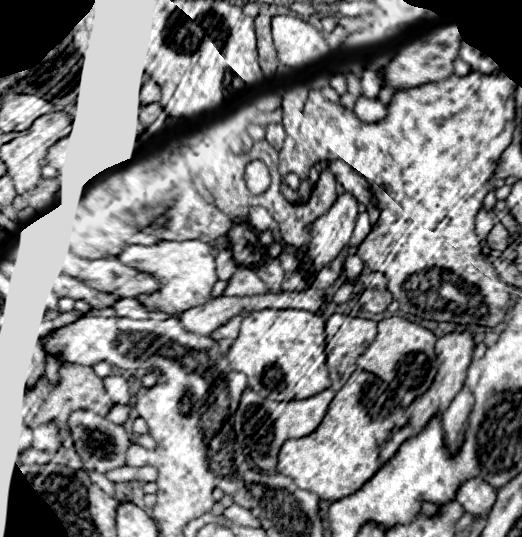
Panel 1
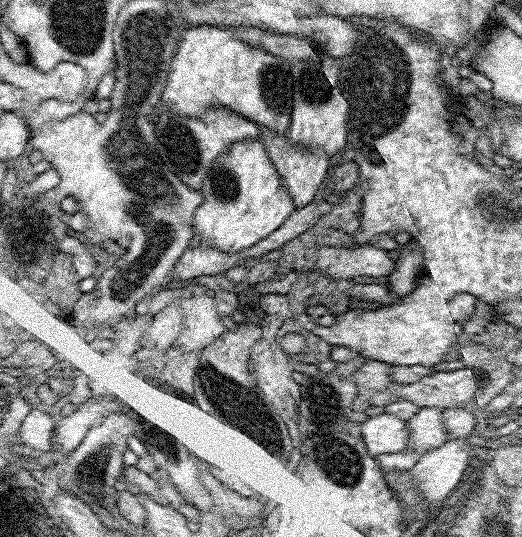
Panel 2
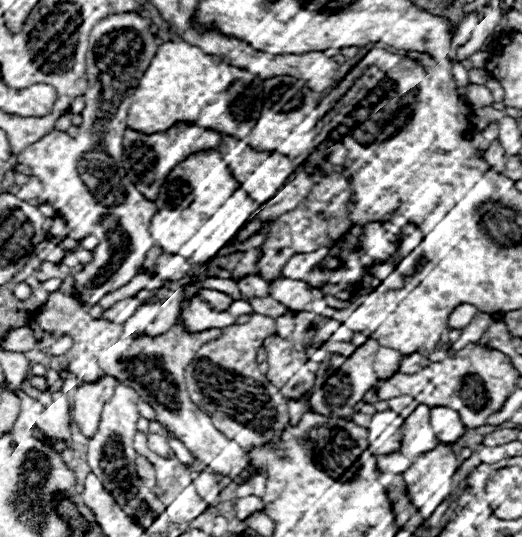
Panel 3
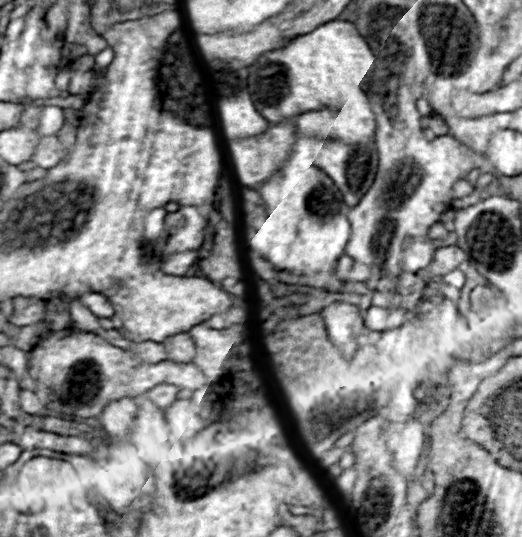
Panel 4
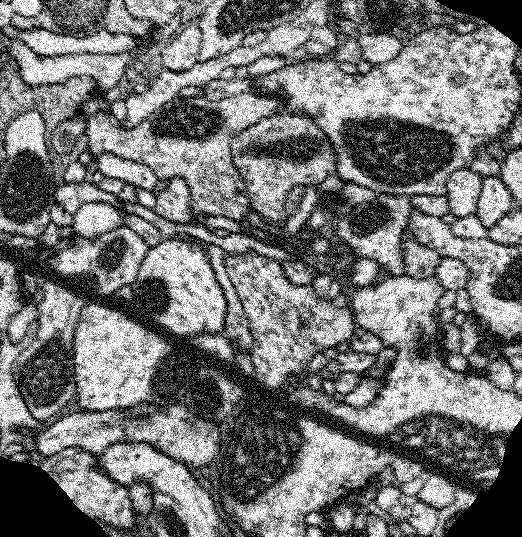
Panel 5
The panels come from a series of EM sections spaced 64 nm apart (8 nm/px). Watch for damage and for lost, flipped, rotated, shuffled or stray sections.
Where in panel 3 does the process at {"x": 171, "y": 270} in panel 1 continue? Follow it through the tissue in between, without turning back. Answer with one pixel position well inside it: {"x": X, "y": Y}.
{"x": 198, "y": 318}

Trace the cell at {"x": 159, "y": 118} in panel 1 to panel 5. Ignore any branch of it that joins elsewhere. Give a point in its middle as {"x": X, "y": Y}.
{"x": 350, "y": 52}

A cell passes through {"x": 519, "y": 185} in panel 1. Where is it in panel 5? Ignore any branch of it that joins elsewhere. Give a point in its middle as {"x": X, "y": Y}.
{"x": 439, "y": 489}

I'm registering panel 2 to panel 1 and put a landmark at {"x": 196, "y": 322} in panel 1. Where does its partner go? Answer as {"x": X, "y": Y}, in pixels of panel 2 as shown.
{"x": 182, "y": 267}

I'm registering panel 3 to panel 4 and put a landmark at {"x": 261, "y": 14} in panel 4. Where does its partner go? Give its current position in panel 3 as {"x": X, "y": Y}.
{"x": 251, "y": 33}

